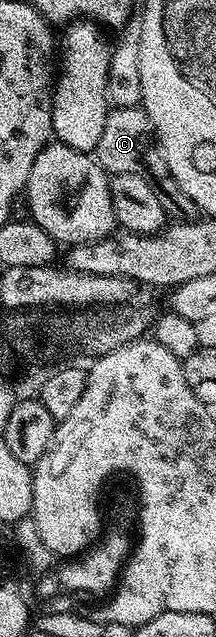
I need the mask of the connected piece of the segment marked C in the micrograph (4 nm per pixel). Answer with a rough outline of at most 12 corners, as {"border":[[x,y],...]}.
{"border":[[112,107],[93,155],[149,182],[172,221],[200,219],[142,107]]}

